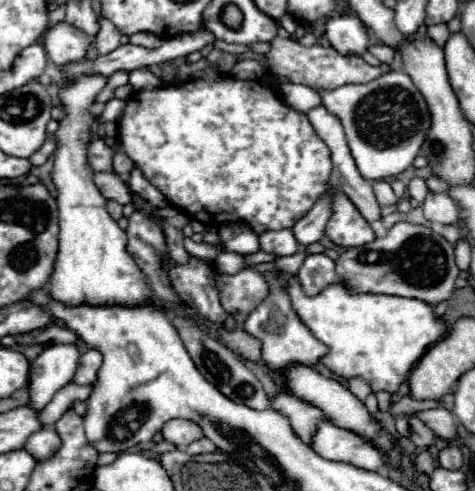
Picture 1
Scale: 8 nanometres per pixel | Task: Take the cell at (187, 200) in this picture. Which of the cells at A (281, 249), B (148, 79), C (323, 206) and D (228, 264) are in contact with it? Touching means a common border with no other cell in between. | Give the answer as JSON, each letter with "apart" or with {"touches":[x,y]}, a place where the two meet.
{"A":{"touches":[274,229]},"B":{"touches":[148,89]},"C":{"touches":[312,207]},"D":"apart"}

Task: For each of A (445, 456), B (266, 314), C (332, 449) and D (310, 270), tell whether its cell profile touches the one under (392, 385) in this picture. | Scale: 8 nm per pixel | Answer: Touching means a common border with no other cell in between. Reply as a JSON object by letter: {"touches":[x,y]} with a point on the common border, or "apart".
{"A":"apart","B":{"touches":[303,322]},"C":"apart","D":{"touches":[317,292]}}

